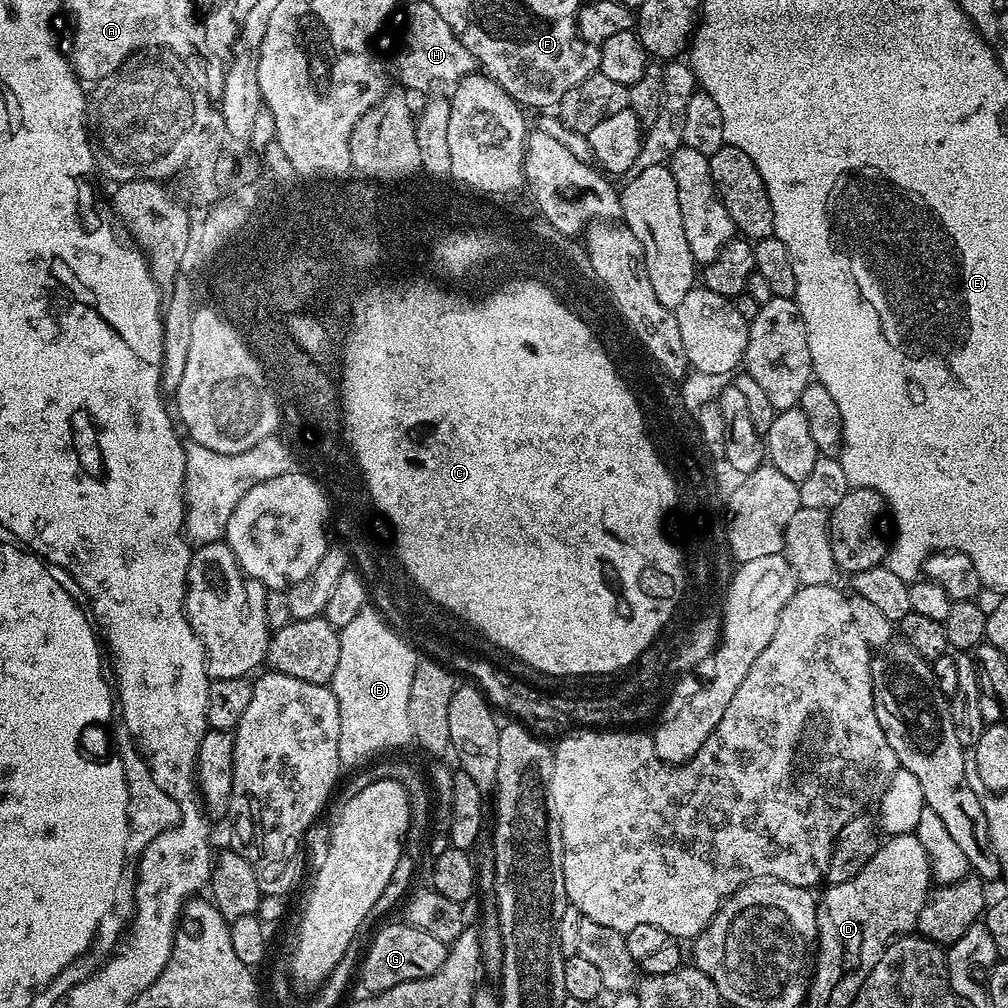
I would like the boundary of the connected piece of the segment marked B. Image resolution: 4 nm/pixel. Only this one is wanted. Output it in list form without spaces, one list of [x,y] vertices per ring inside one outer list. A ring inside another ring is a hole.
[[[372,606],[364,607],[345,628],[339,629],[338,666],[332,675],[330,687],[338,698],[338,754],[345,769],[363,765],[363,760],[375,752],[413,743],[408,711],[418,652],[394,629],[396,628]]]

